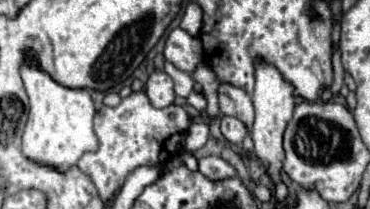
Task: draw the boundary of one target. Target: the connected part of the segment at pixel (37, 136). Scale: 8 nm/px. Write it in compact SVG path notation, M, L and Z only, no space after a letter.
M32 63L22 65L20 73L24 79L26 93L30 97L30 113L22 137L22 153L38 165L54 167L56 171L66 173L78 163L78 159L86 151L98 149L98 137L92 125L96 109L90 99L90 93L66 89L54 83L44 71L38 71L38 67Z

